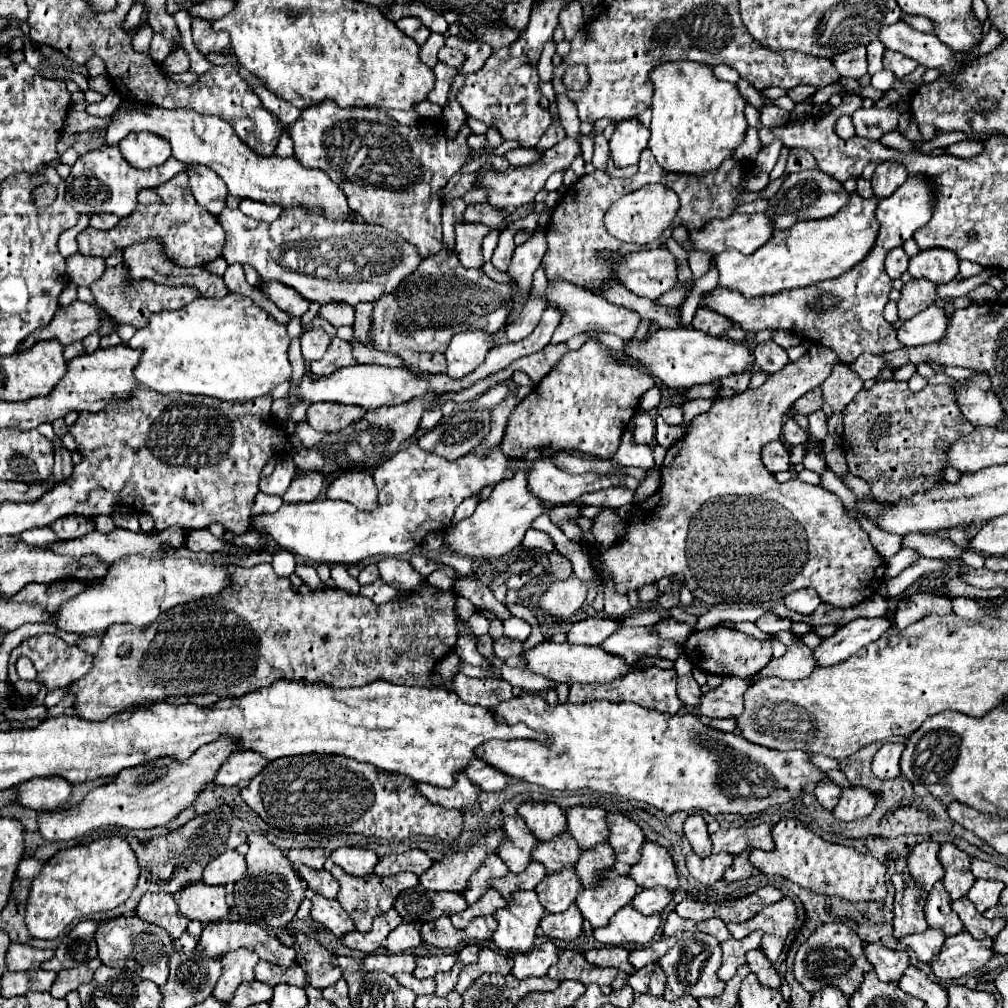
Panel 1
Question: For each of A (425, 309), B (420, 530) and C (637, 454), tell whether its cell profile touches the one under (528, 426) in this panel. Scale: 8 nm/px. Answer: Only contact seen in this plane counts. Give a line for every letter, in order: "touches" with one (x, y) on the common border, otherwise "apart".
A: apart
B: touches (503, 453)
C: touches (619, 443)

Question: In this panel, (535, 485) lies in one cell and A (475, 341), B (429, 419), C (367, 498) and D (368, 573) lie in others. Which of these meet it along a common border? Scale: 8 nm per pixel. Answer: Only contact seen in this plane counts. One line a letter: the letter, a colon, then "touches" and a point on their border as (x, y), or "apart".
A: apart
B: apart
C: apart
D: apart

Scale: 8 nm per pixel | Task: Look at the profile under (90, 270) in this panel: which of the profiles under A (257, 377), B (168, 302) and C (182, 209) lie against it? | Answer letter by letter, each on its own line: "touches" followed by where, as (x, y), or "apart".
A: apart
B: touches (99, 279)
C: touches (91, 255)

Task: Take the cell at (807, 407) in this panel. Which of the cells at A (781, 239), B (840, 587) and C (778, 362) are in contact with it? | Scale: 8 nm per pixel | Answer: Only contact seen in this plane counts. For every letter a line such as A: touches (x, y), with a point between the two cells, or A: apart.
A: apart
B: touches (801, 396)
C: apart

